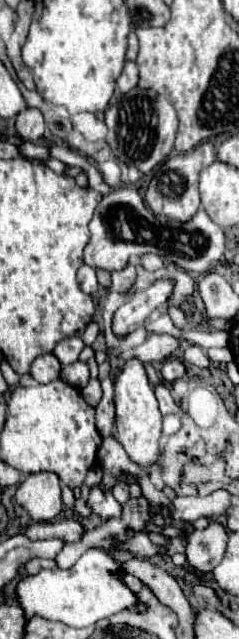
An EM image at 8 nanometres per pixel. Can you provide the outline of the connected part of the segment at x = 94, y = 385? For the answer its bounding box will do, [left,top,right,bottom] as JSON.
[82,379,102,407]

